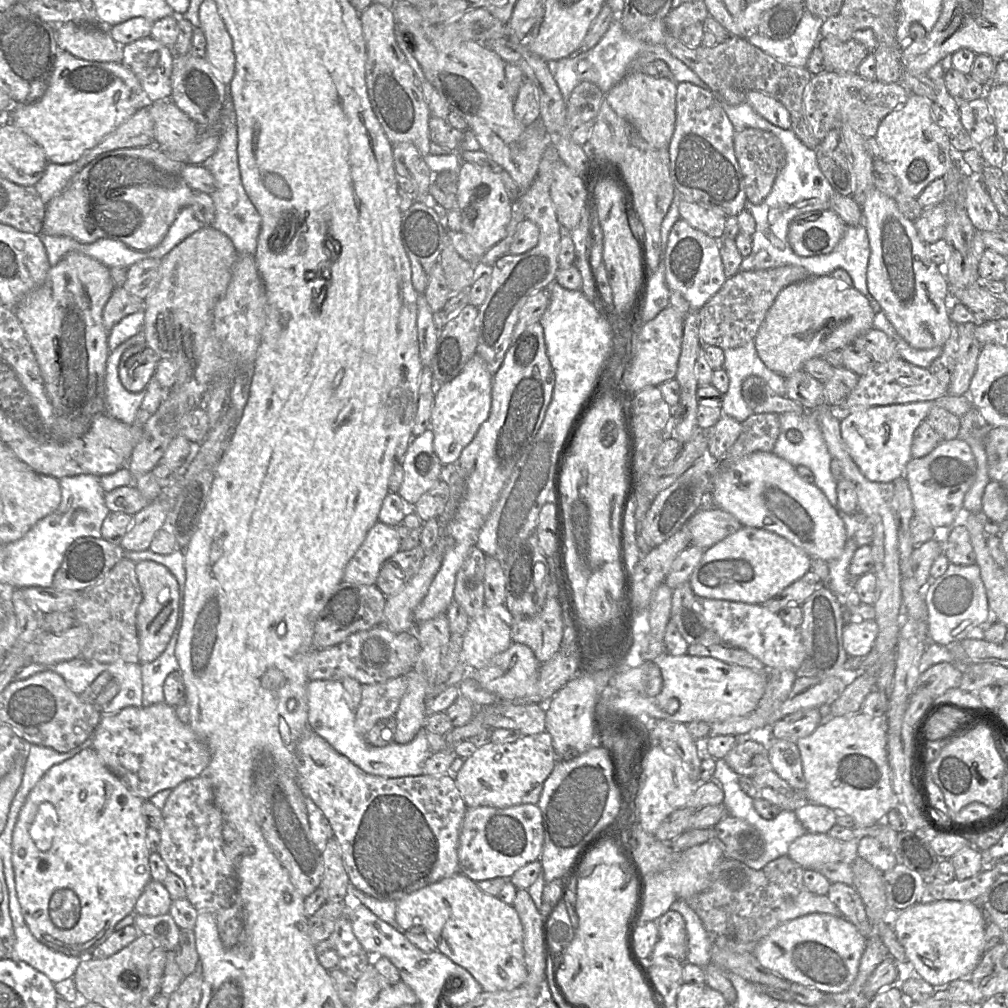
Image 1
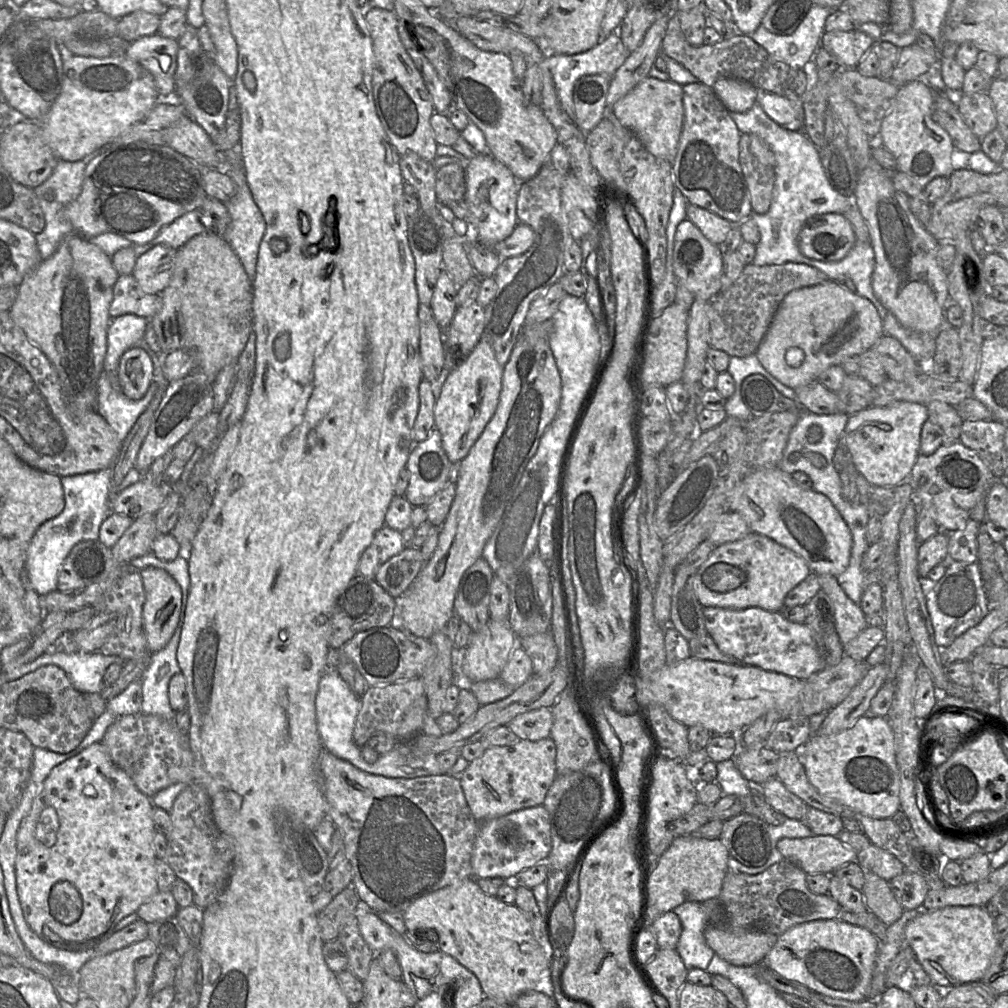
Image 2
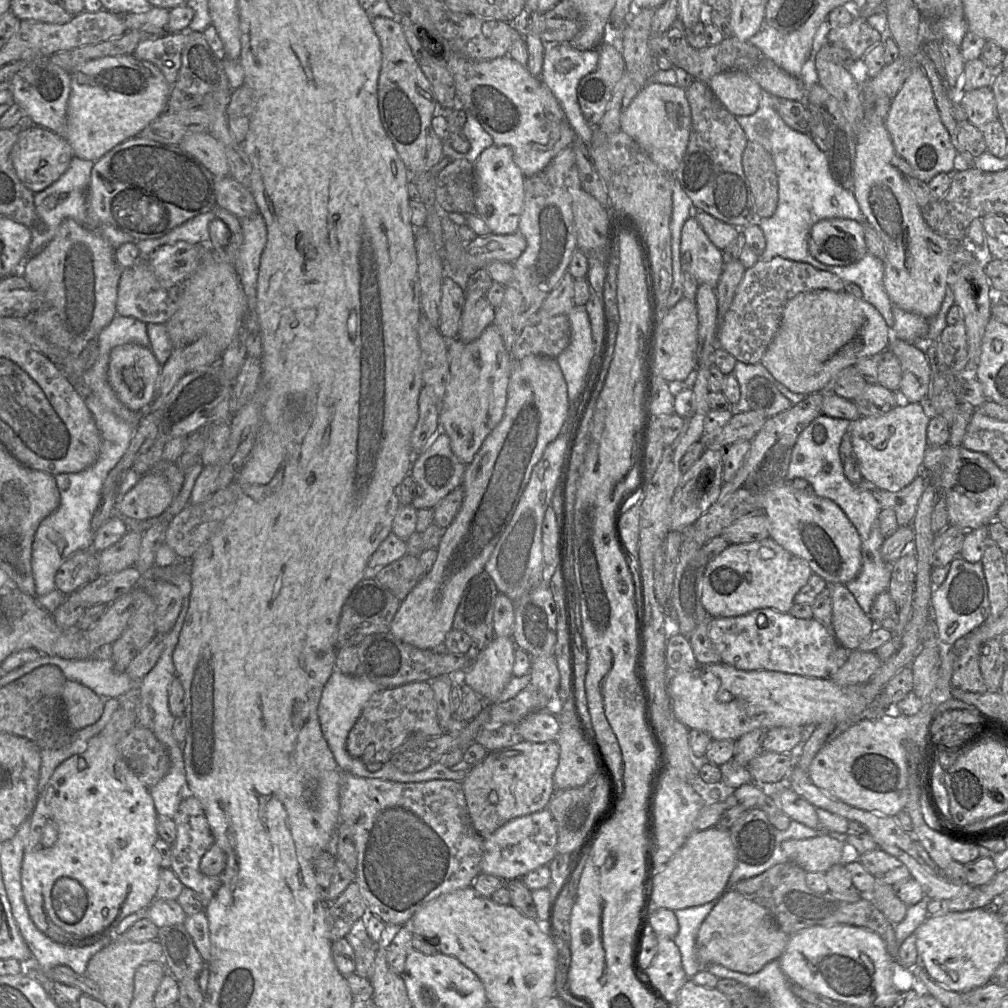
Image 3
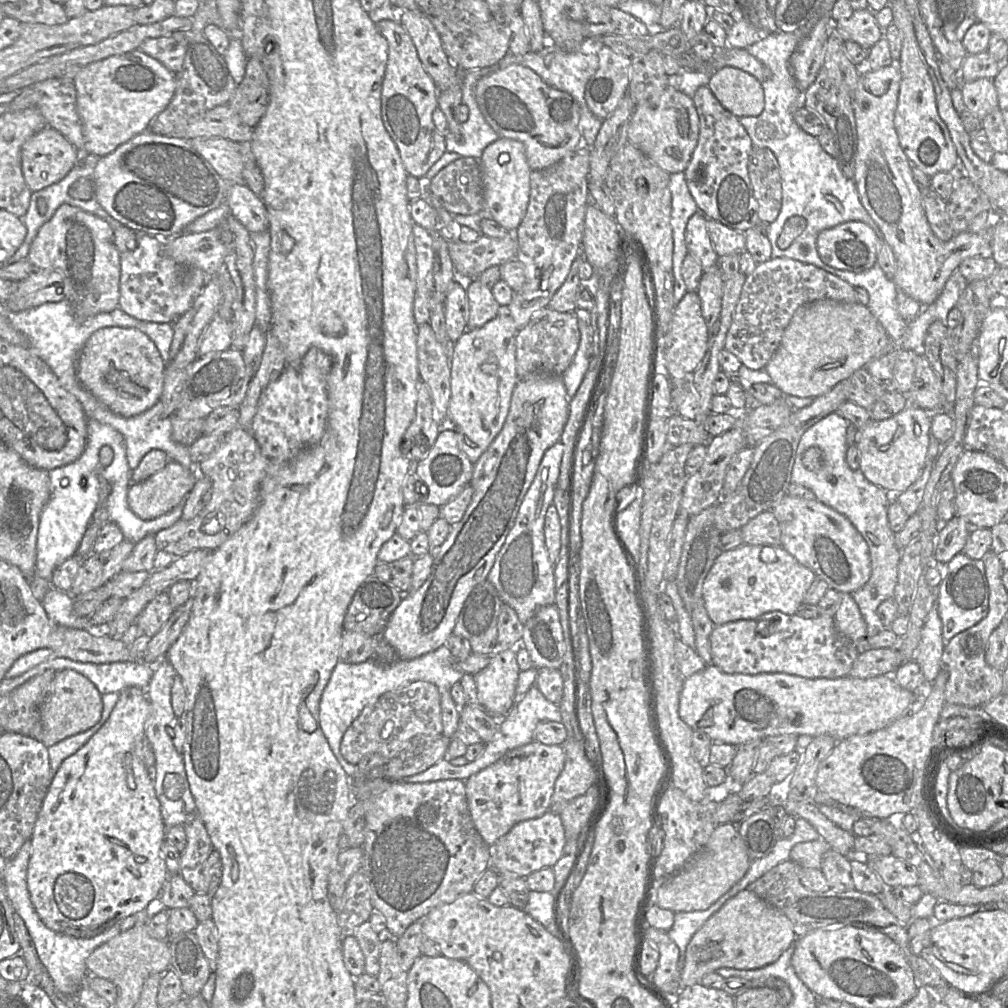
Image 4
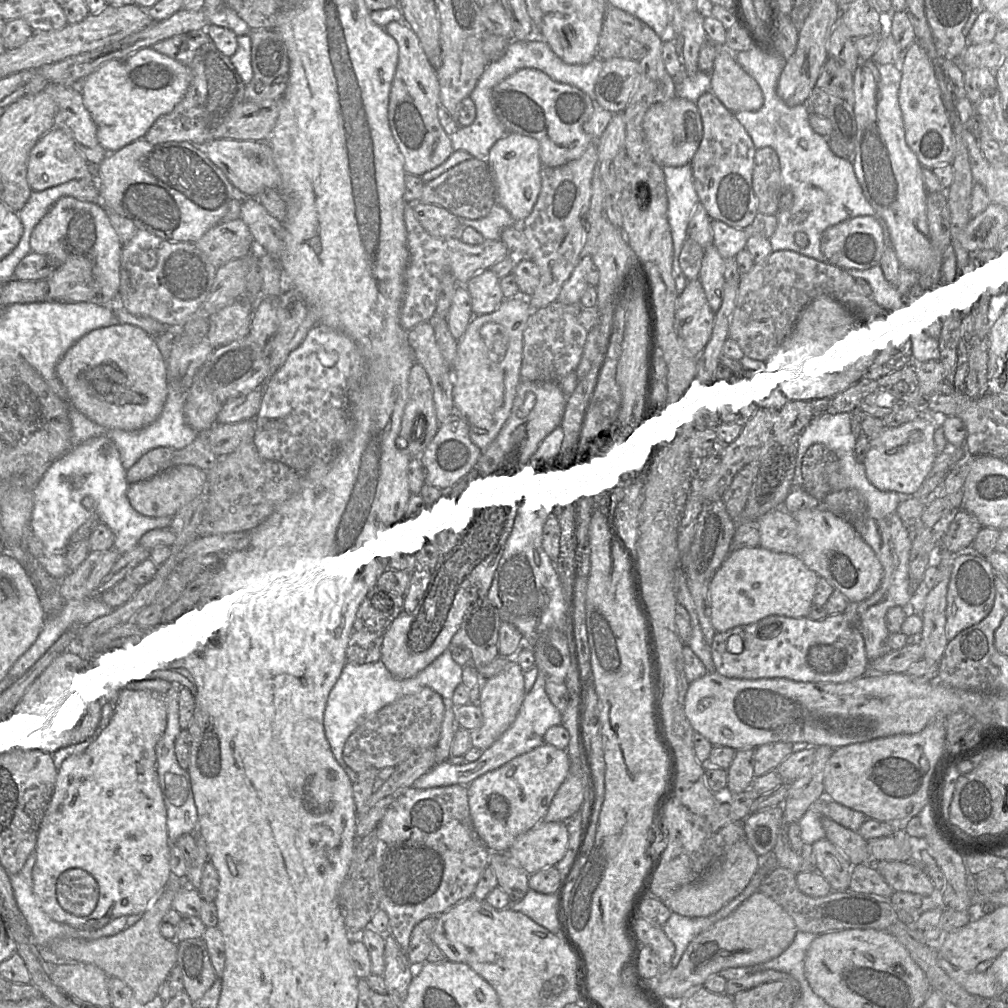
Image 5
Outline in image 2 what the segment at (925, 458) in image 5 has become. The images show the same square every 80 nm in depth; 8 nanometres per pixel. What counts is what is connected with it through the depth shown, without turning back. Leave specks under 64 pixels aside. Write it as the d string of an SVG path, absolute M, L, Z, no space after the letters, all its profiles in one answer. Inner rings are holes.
M898 402L891 405L870 406L848 416L843 444L848 448L853 464L866 480L876 486L894 486L907 482L920 455L923 424L929 419L927 405Z

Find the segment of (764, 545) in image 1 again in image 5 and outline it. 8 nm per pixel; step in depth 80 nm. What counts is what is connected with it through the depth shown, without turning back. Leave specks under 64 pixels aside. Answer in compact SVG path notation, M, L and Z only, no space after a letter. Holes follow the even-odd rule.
M763 547L733 548L709 584L710 619L716 632L725 632L771 616L807 617L819 576L795 555Z

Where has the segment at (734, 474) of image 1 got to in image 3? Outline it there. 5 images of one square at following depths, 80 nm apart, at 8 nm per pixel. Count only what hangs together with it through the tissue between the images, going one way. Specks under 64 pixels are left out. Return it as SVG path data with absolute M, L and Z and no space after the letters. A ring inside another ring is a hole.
M790 481L776 485L766 496L765 506L760 511L770 522L770 538L793 555L805 560L812 572L821 576L827 583L846 584L860 572L862 566L860 535L842 511L828 498L810 495L794 488Z

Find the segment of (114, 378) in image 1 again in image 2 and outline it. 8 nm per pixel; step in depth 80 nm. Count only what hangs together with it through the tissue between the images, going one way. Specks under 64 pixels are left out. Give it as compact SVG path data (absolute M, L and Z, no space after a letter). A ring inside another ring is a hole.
M105 372L101 374L98 380L95 412L107 421L122 443L138 417L152 400L156 386L152 382L146 394L139 400L127 398L123 394L119 382L117 386L118 389L113 387L109 374Z

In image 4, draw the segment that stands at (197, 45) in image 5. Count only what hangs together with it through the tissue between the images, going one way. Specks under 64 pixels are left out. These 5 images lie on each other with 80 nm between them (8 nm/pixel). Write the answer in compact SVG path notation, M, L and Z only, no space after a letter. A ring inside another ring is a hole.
M190 30L147 39L138 50L159 61L171 73L177 74L182 69L187 48L194 34Z

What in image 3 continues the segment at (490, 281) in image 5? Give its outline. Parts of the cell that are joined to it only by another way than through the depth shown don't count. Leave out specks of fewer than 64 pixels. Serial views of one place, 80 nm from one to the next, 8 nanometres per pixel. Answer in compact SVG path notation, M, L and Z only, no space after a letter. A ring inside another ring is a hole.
M468 293L457 338L466 343L476 340L494 321L495 311L486 294Z

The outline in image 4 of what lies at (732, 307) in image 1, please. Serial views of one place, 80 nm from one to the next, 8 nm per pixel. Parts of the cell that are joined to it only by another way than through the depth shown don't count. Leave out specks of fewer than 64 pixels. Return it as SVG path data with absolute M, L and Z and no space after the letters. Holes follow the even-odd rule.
M786 257L758 263L754 271L745 277L724 349L734 354L746 367L752 370L764 369L779 348L795 311L804 304L823 299L858 302L851 284L815 265Z

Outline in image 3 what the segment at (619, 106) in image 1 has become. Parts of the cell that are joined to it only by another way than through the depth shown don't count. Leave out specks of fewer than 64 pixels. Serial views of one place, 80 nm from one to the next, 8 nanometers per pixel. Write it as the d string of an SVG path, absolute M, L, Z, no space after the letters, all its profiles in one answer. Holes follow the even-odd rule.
M649 81L621 116L621 130L628 134L659 166L670 173L679 167L685 154L692 126L686 89Z

